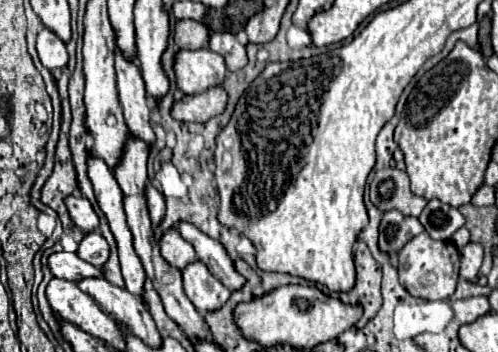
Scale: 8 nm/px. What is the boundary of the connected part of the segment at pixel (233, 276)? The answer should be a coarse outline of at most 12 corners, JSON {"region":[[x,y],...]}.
{"region":[[190,222],[176,228],[228,290],[244,286],[224,246]]}

